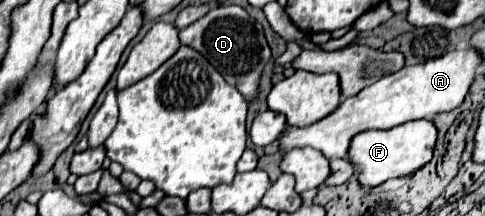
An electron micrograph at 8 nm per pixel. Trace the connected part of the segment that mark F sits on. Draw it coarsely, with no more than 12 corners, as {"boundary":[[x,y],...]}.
{"boundary":[[413,120],[359,132],[347,160],[363,188],[417,172],[437,128]]}

